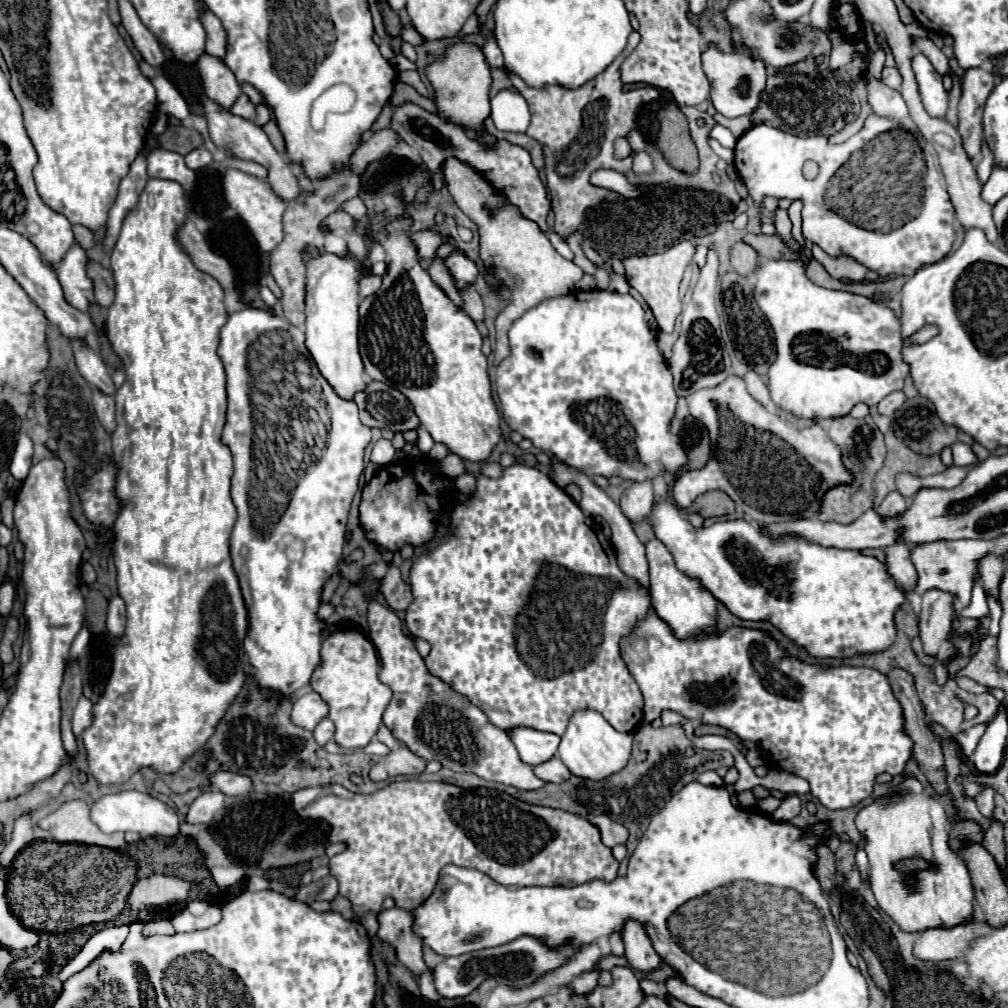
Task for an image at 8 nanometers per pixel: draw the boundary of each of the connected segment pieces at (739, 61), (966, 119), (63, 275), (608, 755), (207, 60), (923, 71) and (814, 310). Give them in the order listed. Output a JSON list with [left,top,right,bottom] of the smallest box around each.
[[701,42,765,118],[959,68,993,158],[45,242,93,312],[557,710,631,780],[195,52,241,110],[913,52,949,118],[753,258,937,418]]

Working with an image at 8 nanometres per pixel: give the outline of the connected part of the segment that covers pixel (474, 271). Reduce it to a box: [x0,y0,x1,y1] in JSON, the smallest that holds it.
[445,252,479,288]

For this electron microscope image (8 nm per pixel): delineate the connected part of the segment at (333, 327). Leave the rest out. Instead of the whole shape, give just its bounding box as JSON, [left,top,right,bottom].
[305,252,367,398]

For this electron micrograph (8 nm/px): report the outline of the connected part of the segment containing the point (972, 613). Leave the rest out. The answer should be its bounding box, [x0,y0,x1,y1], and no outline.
[959,580,989,618]

